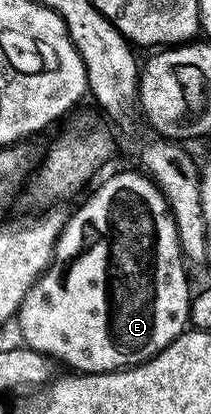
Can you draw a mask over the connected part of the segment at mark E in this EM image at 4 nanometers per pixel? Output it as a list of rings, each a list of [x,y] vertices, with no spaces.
[[[139,169],[137,171],[119,171],[116,175],[109,176],[72,215],[69,215],[63,224],[62,231],[59,232],[59,238],[55,241],[53,258],[48,263],[46,271],[40,274],[39,279],[25,293],[25,299],[17,314],[19,331],[23,334],[24,341],[27,342],[24,344],[30,350],[37,351],[52,360],[60,359],[61,362],[68,363],[71,366],[68,368],[79,373],[119,371],[123,368],[135,367],[161,353],[178,335],[188,330],[193,287],[187,284],[186,266],[188,267],[188,264],[179,247],[179,234],[175,228],[175,219],[171,216],[171,205],[163,196],[159,184]]]

